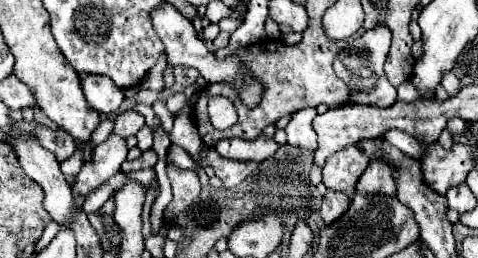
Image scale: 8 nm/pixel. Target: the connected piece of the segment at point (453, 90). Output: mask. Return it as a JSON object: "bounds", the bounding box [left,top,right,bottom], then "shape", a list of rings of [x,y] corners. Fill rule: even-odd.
{"bounds":[441,71,461,97],"shape":[[[448,71],[443,72],[441,85],[447,91],[449,97],[456,95],[461,89],[457,76],[455,76],[452,72]]]}

